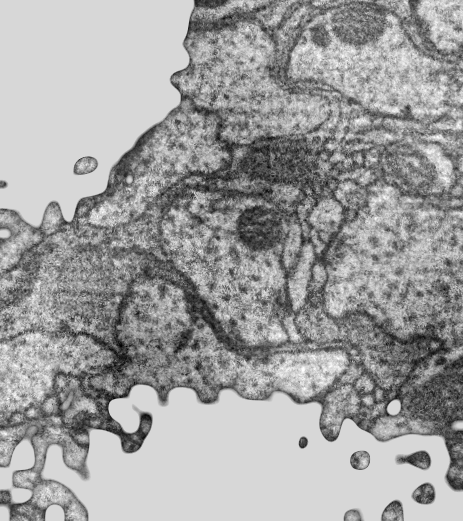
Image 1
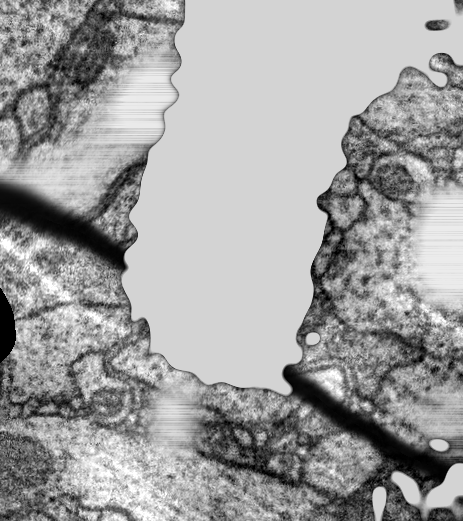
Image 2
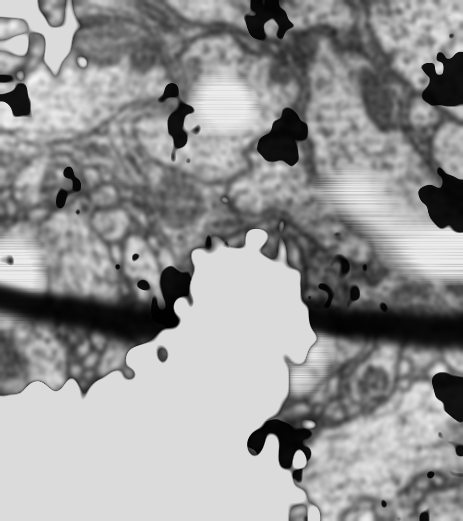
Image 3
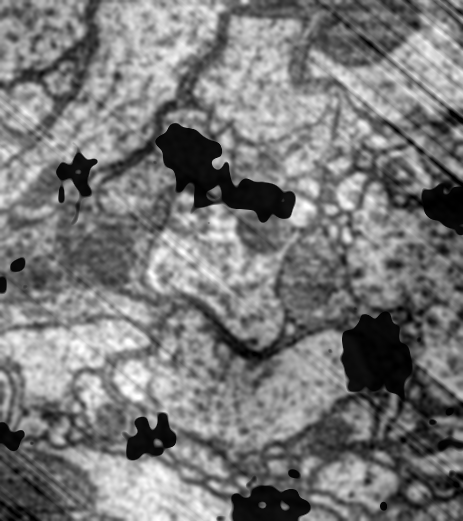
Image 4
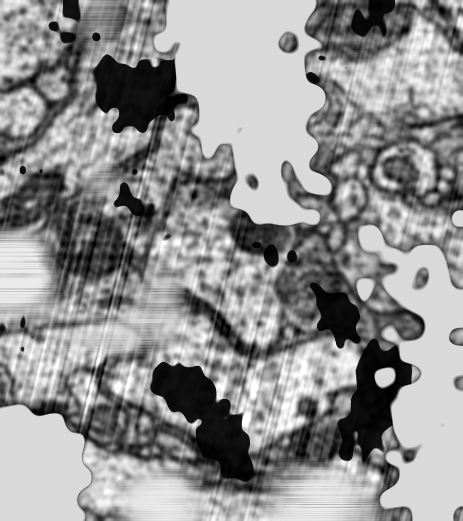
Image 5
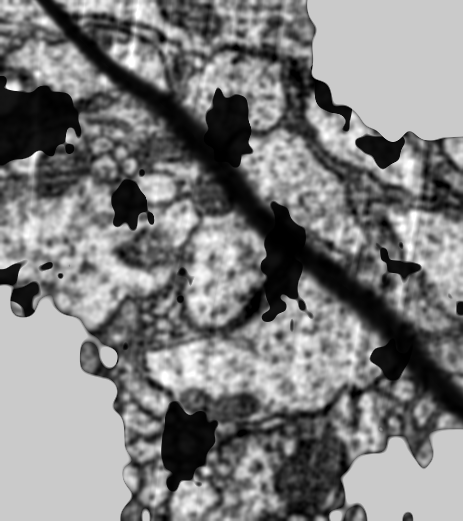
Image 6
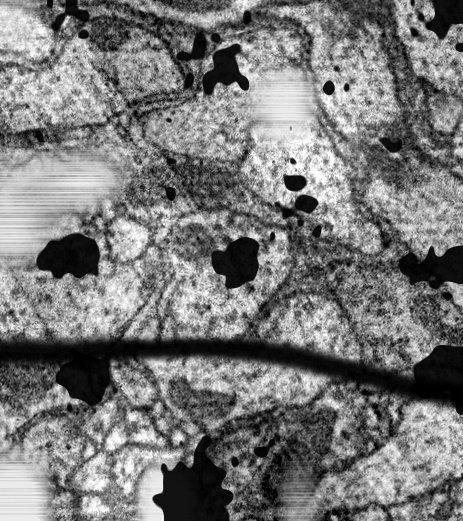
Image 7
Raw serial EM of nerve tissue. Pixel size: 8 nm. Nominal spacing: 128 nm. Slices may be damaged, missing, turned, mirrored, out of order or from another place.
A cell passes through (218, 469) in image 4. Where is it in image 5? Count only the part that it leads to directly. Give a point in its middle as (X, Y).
(176, 448)

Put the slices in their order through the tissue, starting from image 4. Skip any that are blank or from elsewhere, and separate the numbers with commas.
4, 5, 2, 3, 1, 7, 6

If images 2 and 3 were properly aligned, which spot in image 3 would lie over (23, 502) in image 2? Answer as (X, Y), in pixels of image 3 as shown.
(445, 482)

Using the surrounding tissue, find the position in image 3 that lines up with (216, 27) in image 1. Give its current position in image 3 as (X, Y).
(246, 45)

